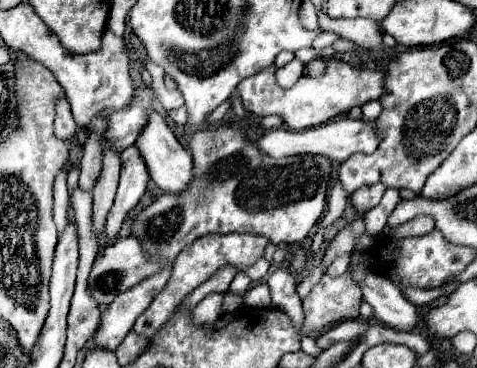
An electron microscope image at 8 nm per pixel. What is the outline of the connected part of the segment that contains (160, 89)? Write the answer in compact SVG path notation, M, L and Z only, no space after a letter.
M147 60L147 70L149 70L151 78L153 78L153 84L151 84L153 94L155 94L155 98L161 102L161 106L163 106L165 110L181 108L181 106L183 106L183 94L181 94L177 88L175 88L175 90L167 90L165 84L163 84L163 72L161 72L159 68L153 68L153 64L151 64L149 60Z

